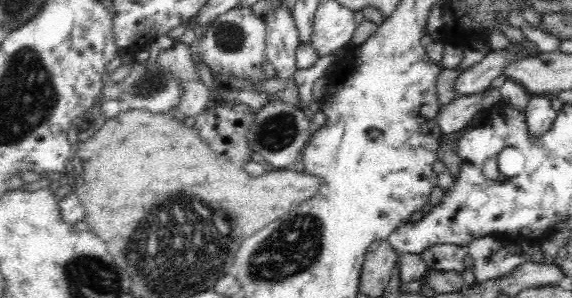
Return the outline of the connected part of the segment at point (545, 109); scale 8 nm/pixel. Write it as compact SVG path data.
M530 96L529 104L523 113L528 136L539 140L545 132L552 128L556 111L551 107L549 99L541 96Z

